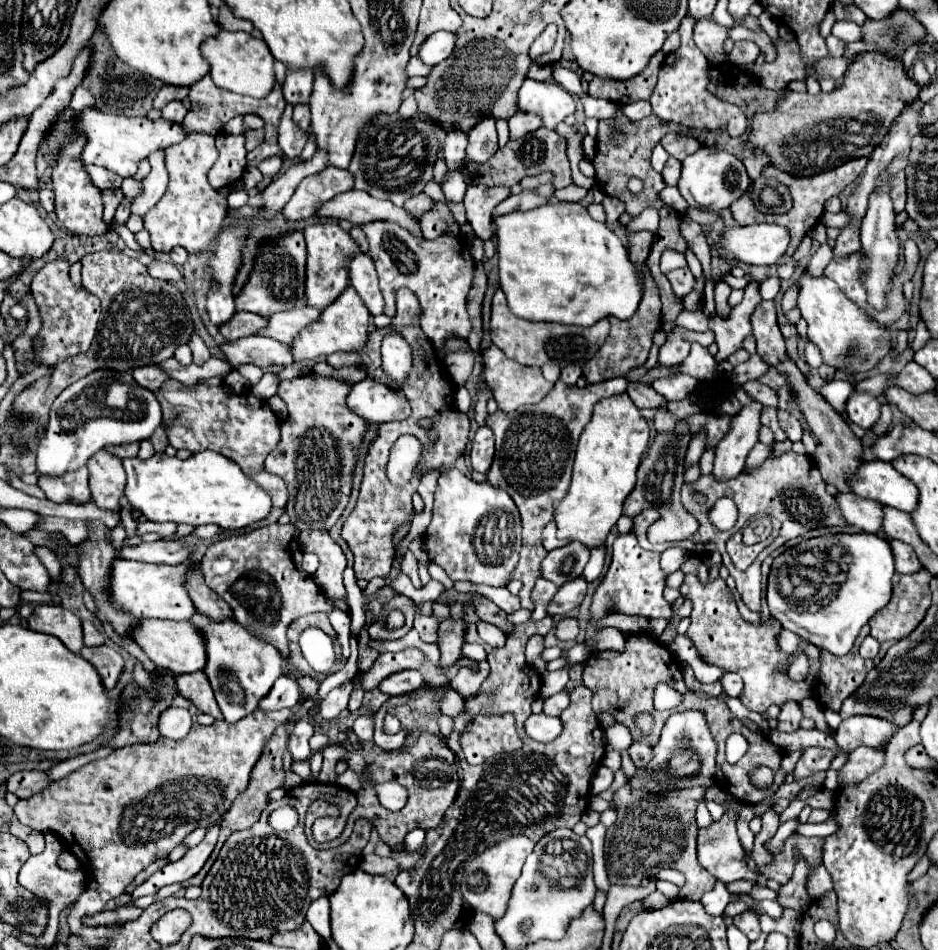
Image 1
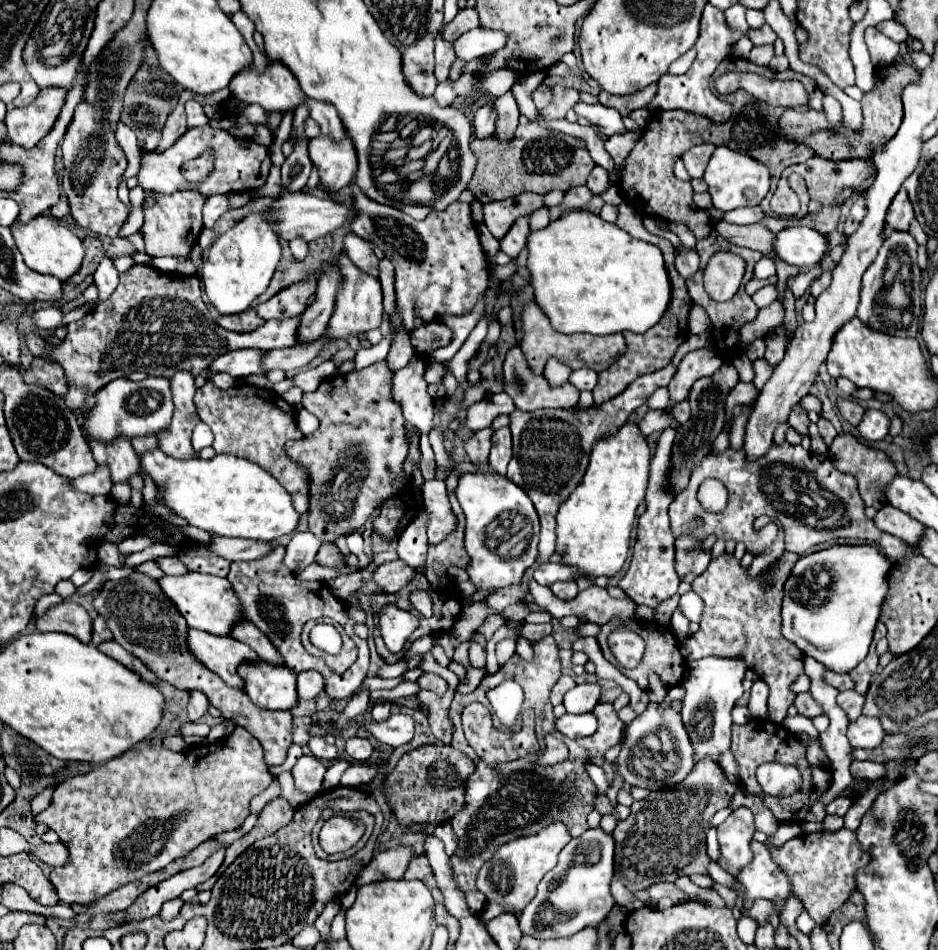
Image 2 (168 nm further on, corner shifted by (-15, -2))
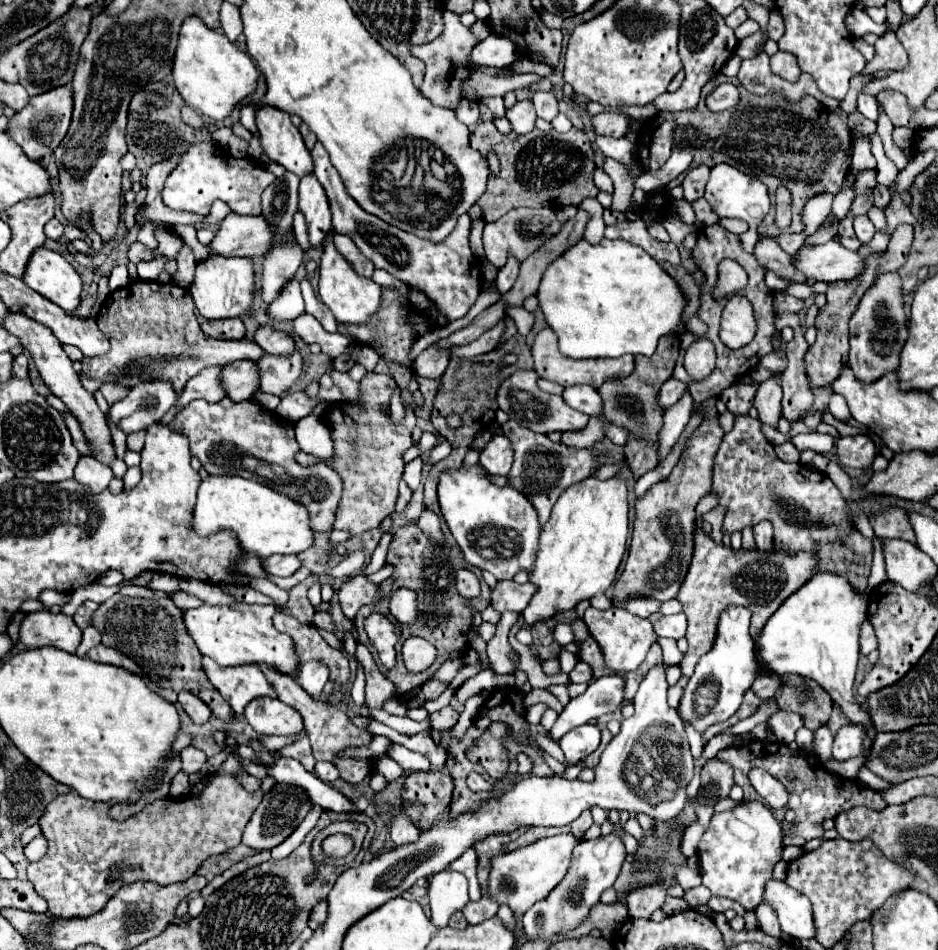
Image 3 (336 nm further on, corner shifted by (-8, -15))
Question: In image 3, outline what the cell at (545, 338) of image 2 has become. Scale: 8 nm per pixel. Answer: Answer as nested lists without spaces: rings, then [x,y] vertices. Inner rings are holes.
[[[543,328],[535,336],[533,346],[531,346],[531,354],[533,354],[533,360],[535,360],[535,372],[541,378],[545,378],[549,382],[557,382],[561,386],[589,384],[589,386],[599,388],[603,382],[613,380],[613,378],[625,378],[633,370],[633,356],[619,356],[619,358],[583,358],[583,360],[569,358],[569,356],[565,356],[565,354],[559,352],[559,348],[557,348],[557,336],[549,328]]]

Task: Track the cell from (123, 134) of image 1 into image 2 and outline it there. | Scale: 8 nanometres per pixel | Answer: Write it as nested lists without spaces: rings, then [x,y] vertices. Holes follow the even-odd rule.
[[[210,125],[204,127],[194,127],[188,129],[166,153],[158,155],[154,151],[142,153],[142,167],[138,171],[138,183],[146,191],[158,191],[158,193],[176,193],[176,191],[186,191],[192,187],[188,181],[184,181],[182,175],[182,165],[190,159],[196,159],[204,155],[206,151],[214,151],[214,169],[212,173],[196,185],[196,189],[202,195],[216,195],[216,193],[238,193],[238,191],[254,191],[266,183],[268,171],[272,167],[270,153],[266,147],[258,145],[254,139],[234,139],[228,131],[224,129],[214,129]]]

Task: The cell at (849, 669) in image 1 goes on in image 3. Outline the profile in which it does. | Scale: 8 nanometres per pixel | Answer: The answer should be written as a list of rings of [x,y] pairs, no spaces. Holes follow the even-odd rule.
[[[865,620],[865,626],[861,628],[861,654],[869,654],[877,648],[877,638],[875,638],[875,632],[873,632],[873,626],[869,620]]]

